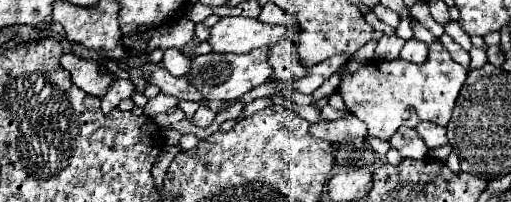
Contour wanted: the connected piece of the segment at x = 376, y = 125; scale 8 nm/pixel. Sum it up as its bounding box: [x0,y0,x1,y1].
[337,41,467,141]

